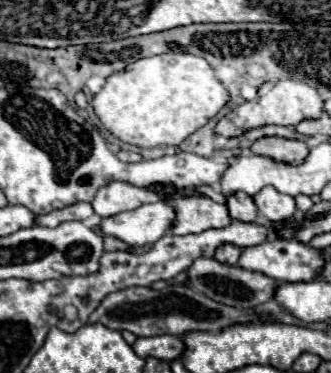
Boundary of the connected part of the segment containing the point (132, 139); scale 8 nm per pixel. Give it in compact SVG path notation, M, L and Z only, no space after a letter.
M165 53L137 59L125 71L109 75L91 105L103 127L117 139L137 147L159 147L183 143L191 133L207 125L227 101L229 93L203 57Z

